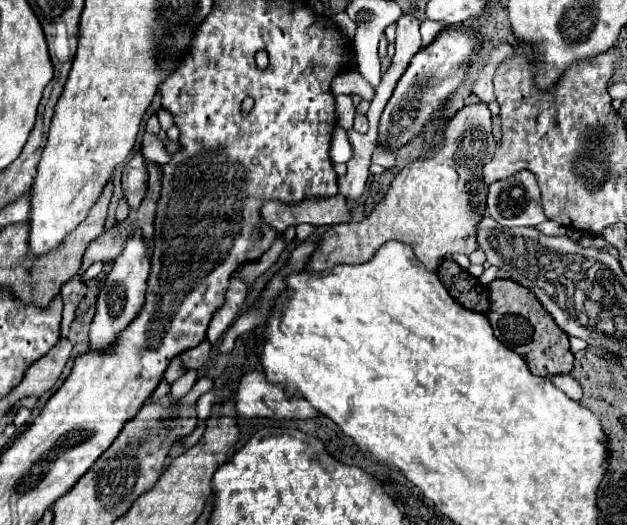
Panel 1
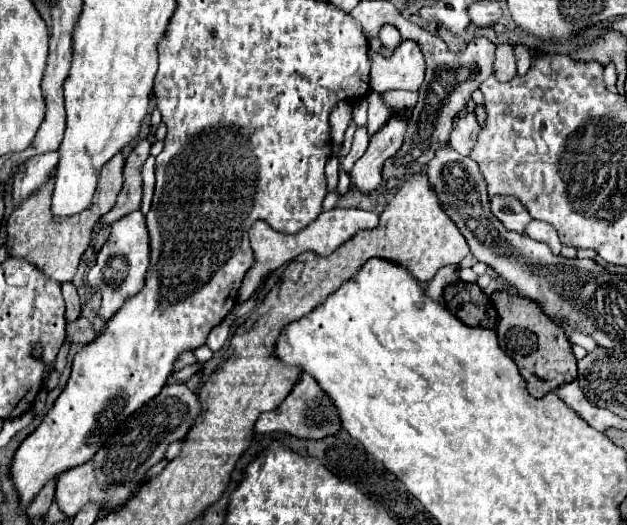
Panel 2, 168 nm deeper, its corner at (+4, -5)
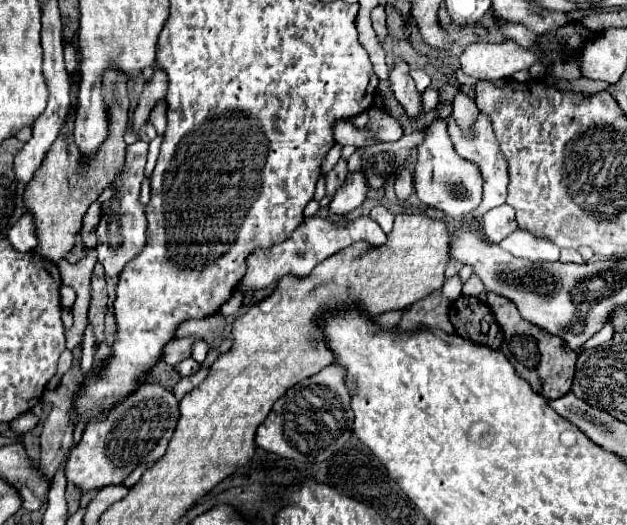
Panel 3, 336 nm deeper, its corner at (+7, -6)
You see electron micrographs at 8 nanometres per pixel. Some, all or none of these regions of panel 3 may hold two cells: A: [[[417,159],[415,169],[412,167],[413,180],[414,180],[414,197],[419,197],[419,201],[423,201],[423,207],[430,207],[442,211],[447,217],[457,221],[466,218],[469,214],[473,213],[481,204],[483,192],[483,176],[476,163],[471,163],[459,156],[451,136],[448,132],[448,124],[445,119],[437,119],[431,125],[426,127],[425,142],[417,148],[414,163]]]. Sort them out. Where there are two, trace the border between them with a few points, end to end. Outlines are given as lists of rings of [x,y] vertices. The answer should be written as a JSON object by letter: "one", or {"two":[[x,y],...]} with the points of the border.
{"A":"one"}

